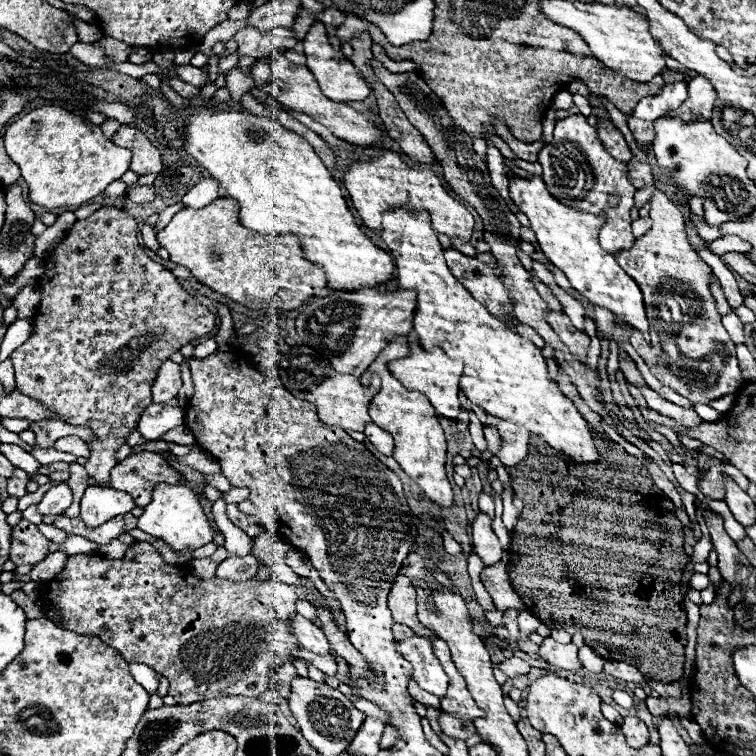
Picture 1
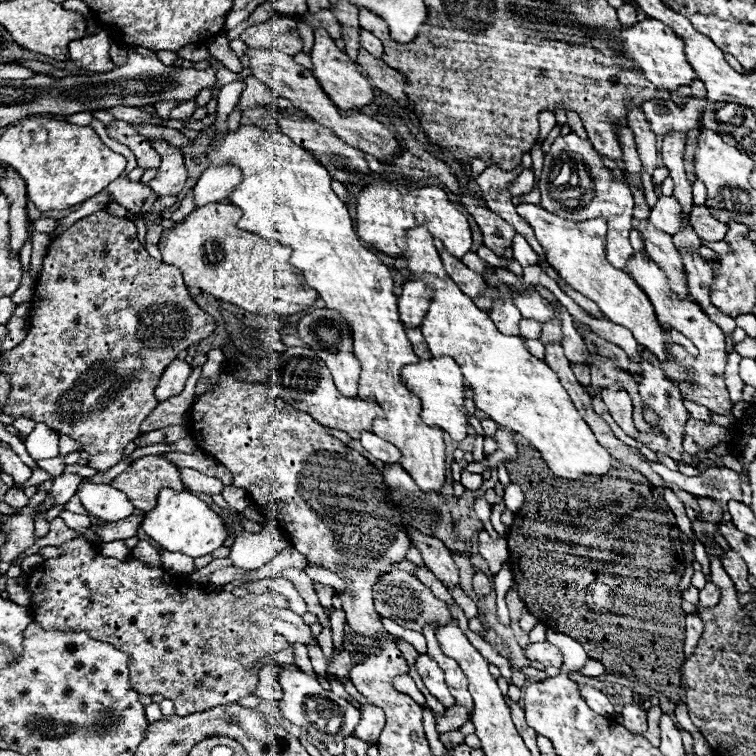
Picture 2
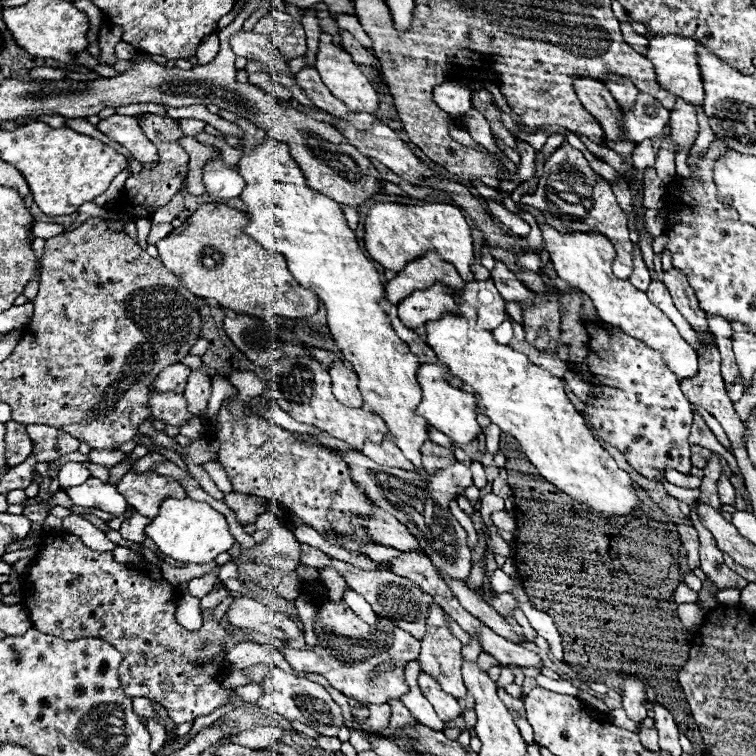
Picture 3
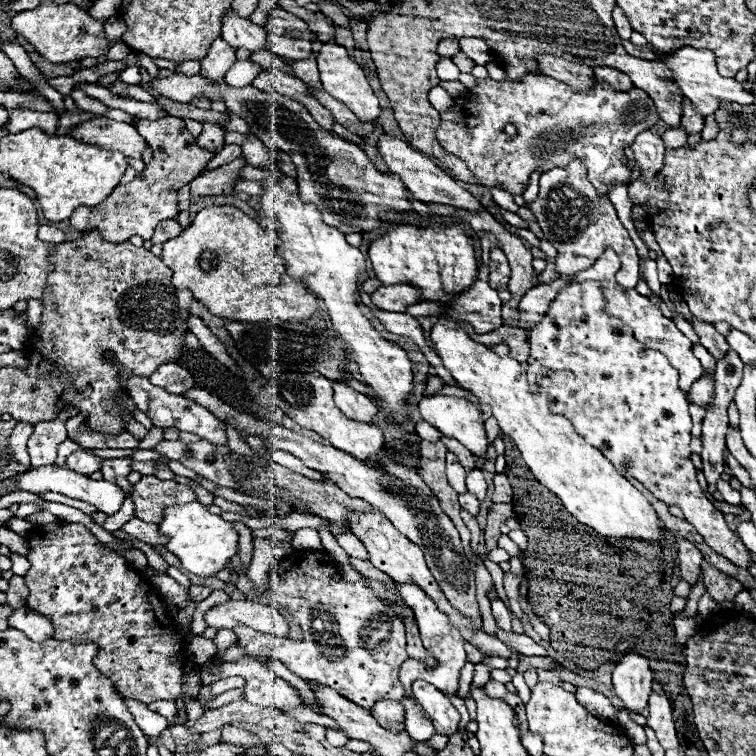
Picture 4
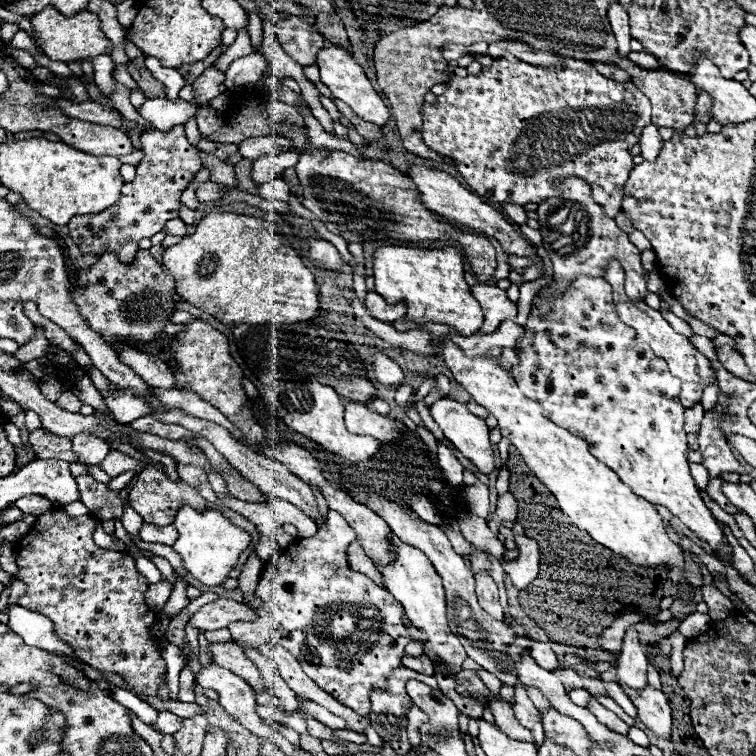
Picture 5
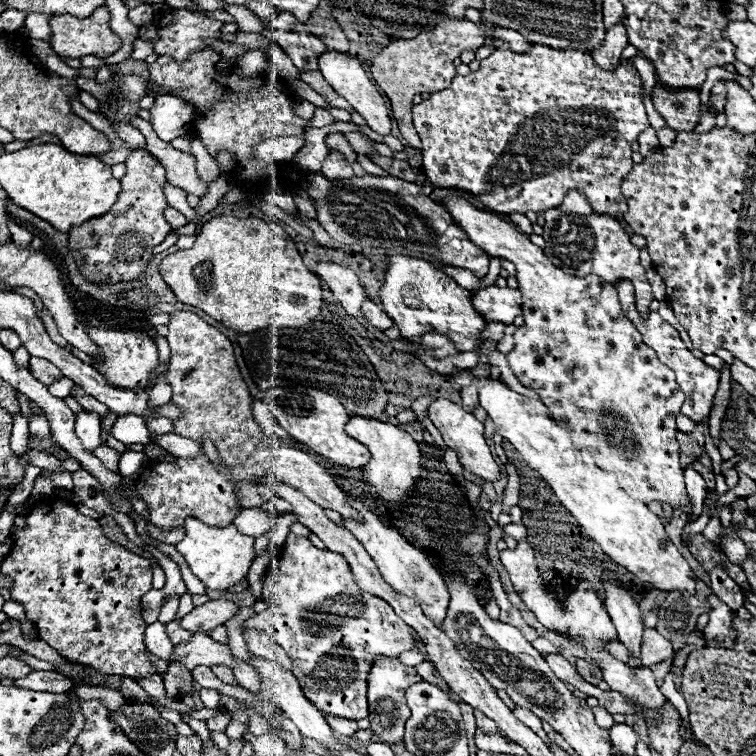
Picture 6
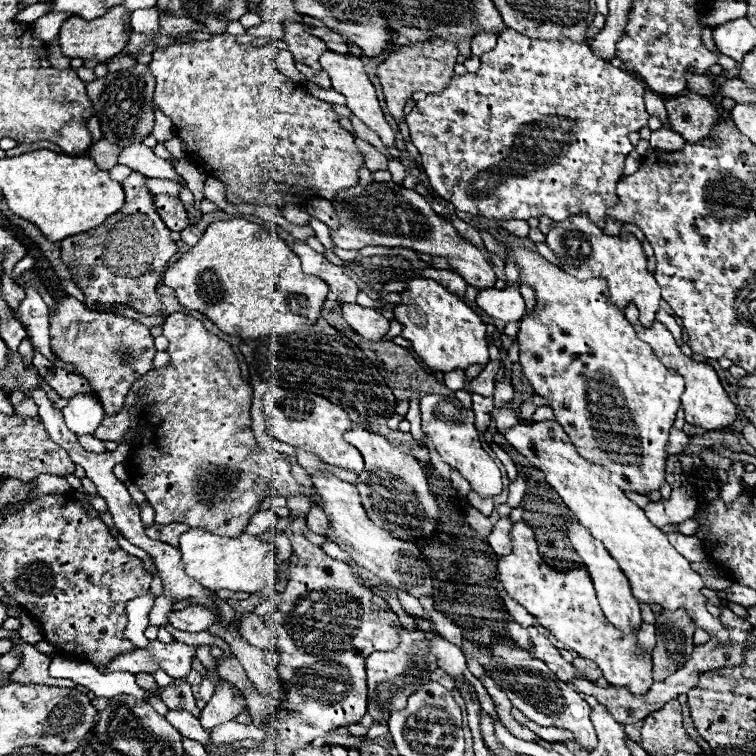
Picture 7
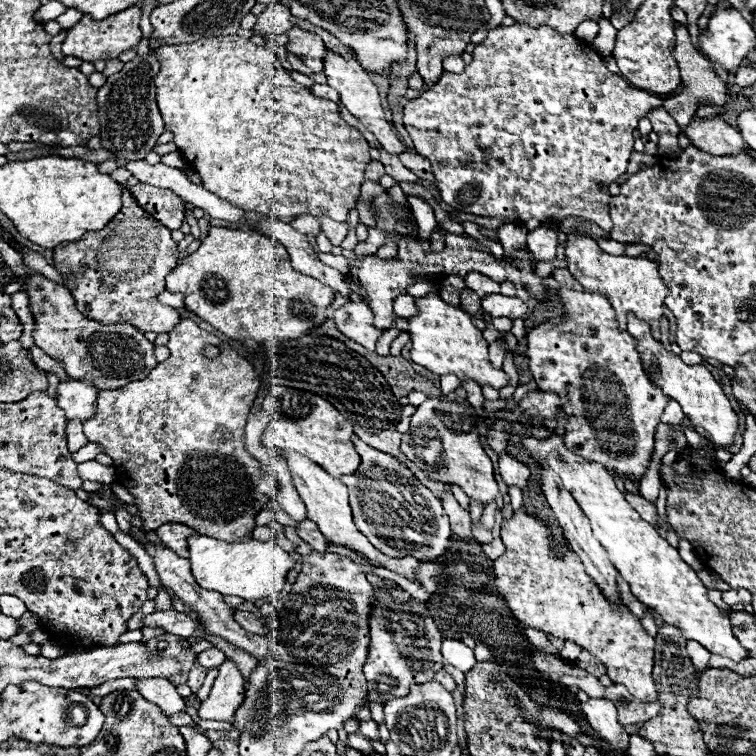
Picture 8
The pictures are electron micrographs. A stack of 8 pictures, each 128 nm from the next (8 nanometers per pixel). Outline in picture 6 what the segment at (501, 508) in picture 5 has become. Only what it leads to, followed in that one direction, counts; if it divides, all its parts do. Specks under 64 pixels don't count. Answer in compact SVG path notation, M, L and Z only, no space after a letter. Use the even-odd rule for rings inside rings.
M506 462L506 472L508 472L508 484L504 490L504 500L502 500L502 510L508 512L512 506L518 504L518 488L520 488L520 478L516 472L516 466L512 462Z

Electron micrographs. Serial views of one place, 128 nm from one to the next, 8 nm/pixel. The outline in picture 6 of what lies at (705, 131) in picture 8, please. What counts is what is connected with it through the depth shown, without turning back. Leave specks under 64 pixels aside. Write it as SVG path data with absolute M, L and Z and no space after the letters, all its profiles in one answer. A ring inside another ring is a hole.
M656 84L652 102L666 120L666 126L676 132L694 132L700 122L702 102L696 90L668 90Z

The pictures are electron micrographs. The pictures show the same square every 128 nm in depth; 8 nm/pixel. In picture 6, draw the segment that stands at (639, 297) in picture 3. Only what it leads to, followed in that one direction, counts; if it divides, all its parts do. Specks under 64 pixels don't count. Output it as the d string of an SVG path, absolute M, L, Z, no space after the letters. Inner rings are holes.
M618 282L616 284L616 290L618 290L618 298L620 298L620 304L624 308L624 314L632 320L632 324L636 324L638 332L642 334L642 340L646 346L654 348L660 362L664 362L666 366L670 366L676 374L676 382L678 386L684 390L686 394L686 402L682 406L682 414L688 416L690 420L694 422L704 422L708 416L710 416L710 410L714 408L714 396L716 396L716 390L718 390L718 382L720 382L720 372L708 364L704 364L700 358L692 356L692 352L684 346L684 342L680 340L680 334L666 322L658 316L658 312L650 312L648 318L642 318L634 306L634 286L632 282Z

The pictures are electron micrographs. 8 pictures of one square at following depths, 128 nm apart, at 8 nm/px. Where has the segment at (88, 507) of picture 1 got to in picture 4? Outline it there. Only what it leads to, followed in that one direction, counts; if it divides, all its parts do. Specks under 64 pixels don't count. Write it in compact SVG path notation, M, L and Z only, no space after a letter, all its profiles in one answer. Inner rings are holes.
M40 466L40 468L30 468L22 474L16 476L16 488L18 490L24 490L24 492L30 492L30 494L46 494L46 492L58 492L58 494L64 494L68 498L74 498L74 500L82 500L82 502L88 502L88 504L94 504L100 512L112 516L120 510L120 502L124 502L124 492L118 484L114 482L106 482L106 480L90 480L82 474L76 474L72 470L68 470L66 466Z

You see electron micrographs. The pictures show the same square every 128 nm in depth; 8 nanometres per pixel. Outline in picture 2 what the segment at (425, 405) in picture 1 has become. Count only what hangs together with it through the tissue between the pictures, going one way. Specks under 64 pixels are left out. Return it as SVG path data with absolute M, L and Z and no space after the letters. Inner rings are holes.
M240 126L236 132L224 134L216 148L208 148L206 156L216 166L230 162L242 170L244 180L230 194L230 202L244 212L238 228L290 246L292 266L302 272L306 284L320 294L330 310L340 310L340 316L344 316L354 342L352 352L362 368L358 396L374 400L384 410L384 418L374 422L374 434L402 450L400 464L420 490L442 490L442 430L422 422L420 398L400 378L400 370L420 358L414 354L398 318L390 268L356 236L348 208L334 194L328 172L286 134L264 132L258 126Z

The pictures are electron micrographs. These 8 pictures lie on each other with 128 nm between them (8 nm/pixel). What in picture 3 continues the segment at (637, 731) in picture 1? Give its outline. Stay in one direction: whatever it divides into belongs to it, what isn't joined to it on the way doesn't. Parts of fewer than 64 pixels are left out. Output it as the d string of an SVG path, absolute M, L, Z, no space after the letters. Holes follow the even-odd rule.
M624 676L620 688L622 688L622 706L628 714L628 718L640 724L648 712L646 710L648 696L646 696L644 680L640 680L636 676Z

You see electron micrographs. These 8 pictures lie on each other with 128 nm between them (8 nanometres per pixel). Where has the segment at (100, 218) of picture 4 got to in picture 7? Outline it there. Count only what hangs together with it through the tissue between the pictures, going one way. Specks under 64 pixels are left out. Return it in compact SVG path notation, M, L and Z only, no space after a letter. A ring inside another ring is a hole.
M132 172L124 180L126 202L102 226L62 240L60 258L72 274L72 282L82 290L90 310L100 312L98 304L108 308L130 306L140 314L140 318L168 316L156 288L162 284L162 274L168 268L170 258L178 252L178 246L156 214L152 194L142 184L144 178L146 176L140 172Z

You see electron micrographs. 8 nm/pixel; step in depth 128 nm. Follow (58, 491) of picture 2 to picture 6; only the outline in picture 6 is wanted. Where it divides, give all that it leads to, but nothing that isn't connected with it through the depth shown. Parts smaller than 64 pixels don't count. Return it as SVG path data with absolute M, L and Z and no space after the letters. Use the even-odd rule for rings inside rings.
M82 410L74 414L74 422L76 422L76 434L88 452L92 452L94 448L102 444L100 442L100 416L96 412Z

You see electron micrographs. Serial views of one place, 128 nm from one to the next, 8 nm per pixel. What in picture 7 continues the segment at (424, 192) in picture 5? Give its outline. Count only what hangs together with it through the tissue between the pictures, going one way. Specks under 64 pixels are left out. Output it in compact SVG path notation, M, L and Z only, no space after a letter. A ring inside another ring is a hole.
M506 242L506 246L508 256L516 260L520 268L520 282L536 288L536 308L530 316L522 318L518 332L520 364L524 376L534 386L534 392L550 400L556 422L562 424L566 434L574 440L574 446L582 458L602 466L610 466L614 462L624 466L626 488L622 490L638 494L660 490L664 484L664 450L668 442L668 430L674 424L676 410L680 408L684 380L676 374L670 374L654 356L650 346L636 338L634 328L624 318L620 308L610 302L606 280L590 278L580 282L546 262L538 252L526 250L512 242Z

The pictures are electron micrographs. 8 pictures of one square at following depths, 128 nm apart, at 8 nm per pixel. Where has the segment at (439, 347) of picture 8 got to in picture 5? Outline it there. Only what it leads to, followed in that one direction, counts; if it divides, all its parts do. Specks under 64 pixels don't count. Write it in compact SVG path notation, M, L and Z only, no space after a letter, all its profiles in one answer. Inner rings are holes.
M384 246L374 252L374 280L376 292L388 302L406 304L406 322L414 324L448 324L458 334L474 334L482 326L480 304L472 298L470 286L464 282L464 256L460 250L448 246L438 250Z

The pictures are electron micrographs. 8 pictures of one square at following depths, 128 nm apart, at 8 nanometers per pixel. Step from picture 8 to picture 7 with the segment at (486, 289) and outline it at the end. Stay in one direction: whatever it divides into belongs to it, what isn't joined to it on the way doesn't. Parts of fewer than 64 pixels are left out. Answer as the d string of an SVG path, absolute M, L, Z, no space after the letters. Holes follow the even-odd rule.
M372 182L366 188L352 186L340 190L332 206L340 218L338 230L332 232L332 242L336 244L336 248L344 250L360 250L364 246L410 248L416 252L426 252L430 256L446 258L456 268L456 272L466 280L466 284L478 290L492 288L496 282L494 268L482 256L482 252L476 246L464 242L458 236L456 228L450 222L442 220L428 206L428 202L414 190L396 186L394 182Z

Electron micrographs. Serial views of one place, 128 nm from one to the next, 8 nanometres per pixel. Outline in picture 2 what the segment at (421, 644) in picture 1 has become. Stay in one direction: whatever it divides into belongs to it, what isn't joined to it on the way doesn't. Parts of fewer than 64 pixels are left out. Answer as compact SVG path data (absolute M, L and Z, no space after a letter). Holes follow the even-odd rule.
M418 656L416 660L416 668L418 668L418 674L422 676L428 692L438 700L442 702L446 708L454 706L454 700L452 700L452 694L448 690L448 686L444 684L444 672L440 670L440 666L428 656Z

